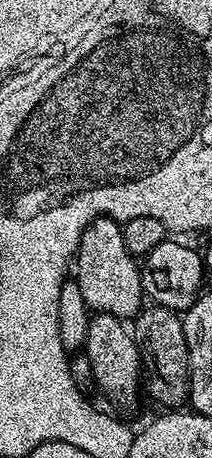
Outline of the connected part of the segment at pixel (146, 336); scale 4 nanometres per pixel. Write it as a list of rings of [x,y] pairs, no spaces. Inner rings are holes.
[[[149,305],[142,308],[135,317],[131,331],[142,358],[146,392],[148,389],[152,399],[165,405],[164,408],[175,409],[182,406],[190,396],[188,345],[182,318],[167,307]]]

